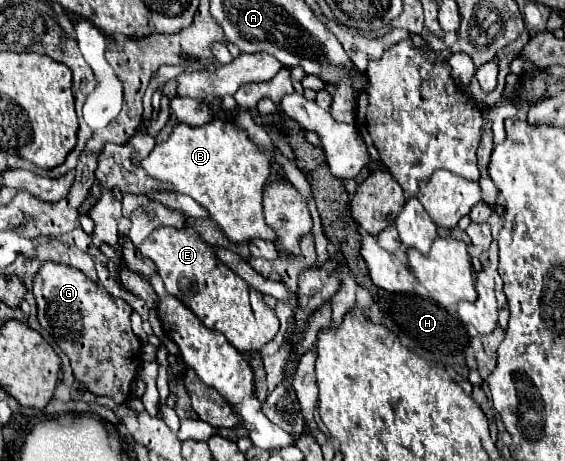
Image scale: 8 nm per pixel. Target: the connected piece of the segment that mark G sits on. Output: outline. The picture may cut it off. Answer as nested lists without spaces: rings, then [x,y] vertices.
[[[44,262],[34,278],[34,298],[38,304],[40,326],[54,338],[54,342],[68,354],[74,376],[96,396],[108,396],[122,404],[130,398],[132,382],[142,364],[142,344],[130,328],[132,308],[122,300],[108,294],[100,284],[92,282],[86,274],[62,262]]]

